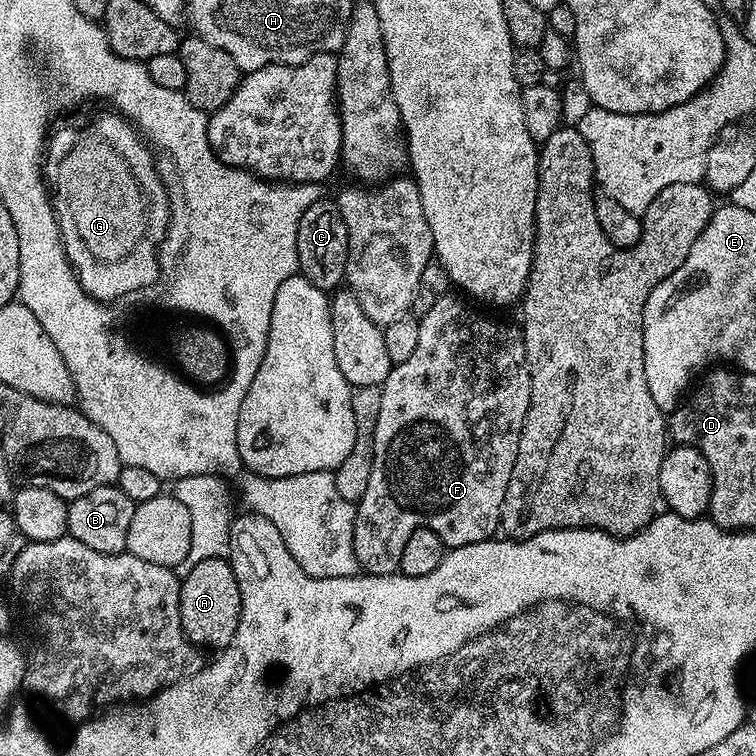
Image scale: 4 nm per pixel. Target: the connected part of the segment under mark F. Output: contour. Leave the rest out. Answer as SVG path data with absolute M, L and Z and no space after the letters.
M456 294L438 298L425 316L419 317L418 346L406 362L395 365L385 379L380 393L382 410L378 410L378 426L374 426L374 466L370 470L370 483L366 485L366 494L362 494L360 503L355 505L354 554L361 569L369 576L390 576L399 569L402 550L406 550L406 541L416 528L429 528L442 538L445 549L451 550L470 546L474 542L493 539L500 528L502 502L506 498L506 486L518 458L518 442L526 414L530 406L530 374L528 360L524 356L524 334L519 323L507 324L504 320L495 320L492 316L483 316L480 312L471 312Z

